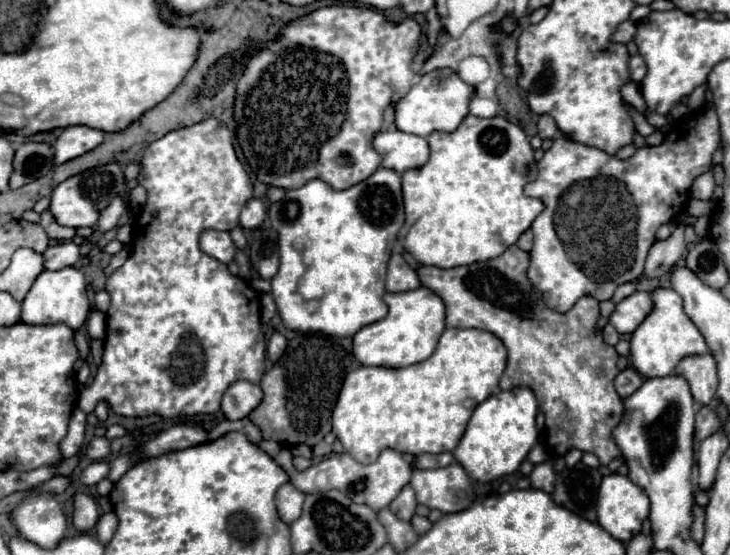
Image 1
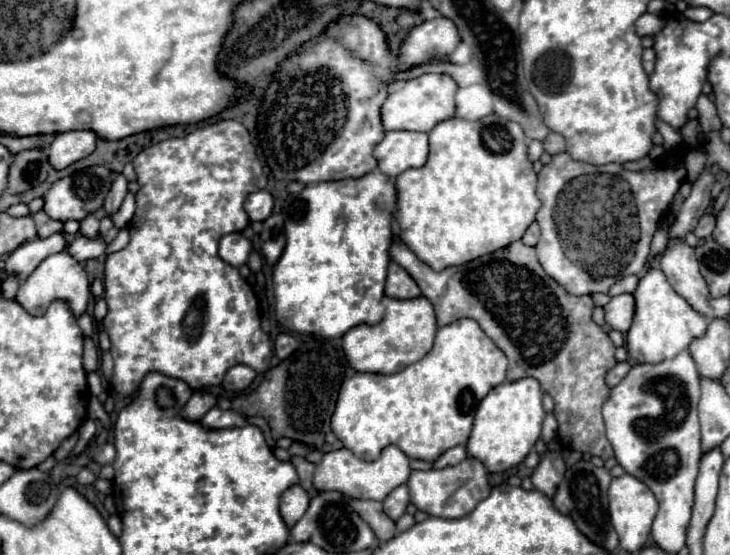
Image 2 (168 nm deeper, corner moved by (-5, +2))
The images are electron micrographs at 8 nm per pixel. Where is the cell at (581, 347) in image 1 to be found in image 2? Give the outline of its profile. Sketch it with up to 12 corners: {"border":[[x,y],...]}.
{"border":[[516,241],[434,271],[390,255],[436,309],[474,319],[538,379],[558,441],[614,457],[614,343]]}

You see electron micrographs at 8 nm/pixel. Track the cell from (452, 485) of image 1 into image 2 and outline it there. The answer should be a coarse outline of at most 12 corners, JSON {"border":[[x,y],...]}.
{"border":[[474,457],[412,471],[410,501],[420,511],[464,517],[490,495]]}

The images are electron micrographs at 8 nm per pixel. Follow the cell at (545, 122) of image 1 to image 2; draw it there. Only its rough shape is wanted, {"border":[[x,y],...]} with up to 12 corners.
{"border":[[548,133],[544,149],[554,155],[566,149],[560,133]]}

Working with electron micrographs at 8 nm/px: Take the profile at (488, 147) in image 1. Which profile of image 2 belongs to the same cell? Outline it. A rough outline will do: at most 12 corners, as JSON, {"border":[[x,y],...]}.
{"border":[[506,117],[446,119],[396,177],[434,271],[520,241],[536,171]]}

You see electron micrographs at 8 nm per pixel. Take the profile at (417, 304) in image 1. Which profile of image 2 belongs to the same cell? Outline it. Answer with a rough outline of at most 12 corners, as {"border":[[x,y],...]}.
{"border":[[382,299],[376,325],[342,337],[356,371],[398,373],[438,331],[432,303]]}

